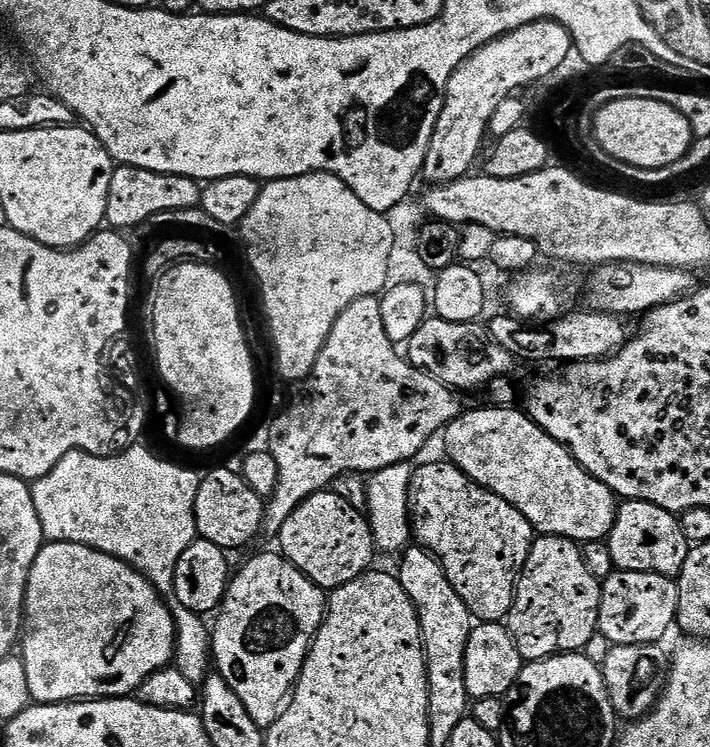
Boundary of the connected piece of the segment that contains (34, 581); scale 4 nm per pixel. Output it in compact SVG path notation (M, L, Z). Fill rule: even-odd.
M48 542L30 570L24 595L22 659L32 700L62 704L89 698L131 697L150 674L169 667L176 654L176 617L164 605L165 597L126 562L90 546Z

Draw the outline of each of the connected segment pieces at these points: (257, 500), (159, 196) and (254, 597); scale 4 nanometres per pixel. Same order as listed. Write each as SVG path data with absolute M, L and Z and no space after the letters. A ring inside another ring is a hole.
M216 468L200 476L198 494L194 502L196 530L201 540L214 542L214 546L225 550L244 548L265 527L265 497L254 494L239 471Z
M120 166L110 178L110 194L106 198L105 221L113 229L136 228L163 212L188 212L200 208L201 181L174 174L158 174L141 168Z
M279 551L258 553L237 572L235 569L234 575L229 579L224 601L214 616L216 625L213 623L210 628L212 660L215 671L228 683L230 690L238 694L242 706L246 706L250 718L254 718L259 728L268 729L284 711L286 701L295 688L296 681L300 679L300 671L312 648L312 640L324 621L325 611L325 589L303 576Z

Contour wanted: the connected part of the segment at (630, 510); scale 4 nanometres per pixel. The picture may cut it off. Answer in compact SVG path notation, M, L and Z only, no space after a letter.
M624 500L617 507L616 521L606 538L612 563L622 572L653 572L679 577L690 551L690 542L680 525L680 516L645 500Z

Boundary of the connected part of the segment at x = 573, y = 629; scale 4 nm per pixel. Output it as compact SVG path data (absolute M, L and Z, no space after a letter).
M537 535L520 578L514 602L506 617L521 661L545 660L547 656L576 654L597 635L600 626L601 581L588 569L581 545L564 536Z

